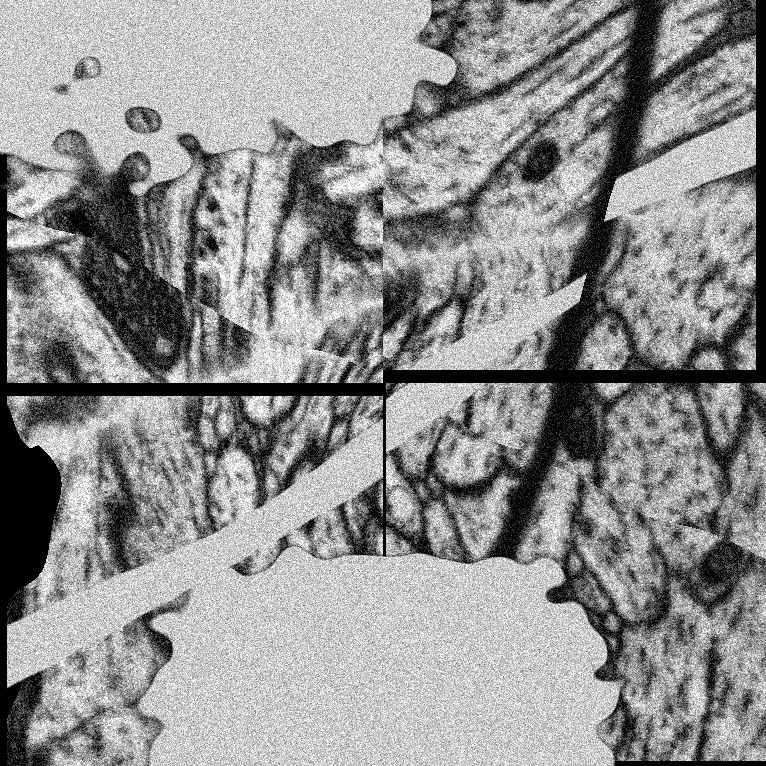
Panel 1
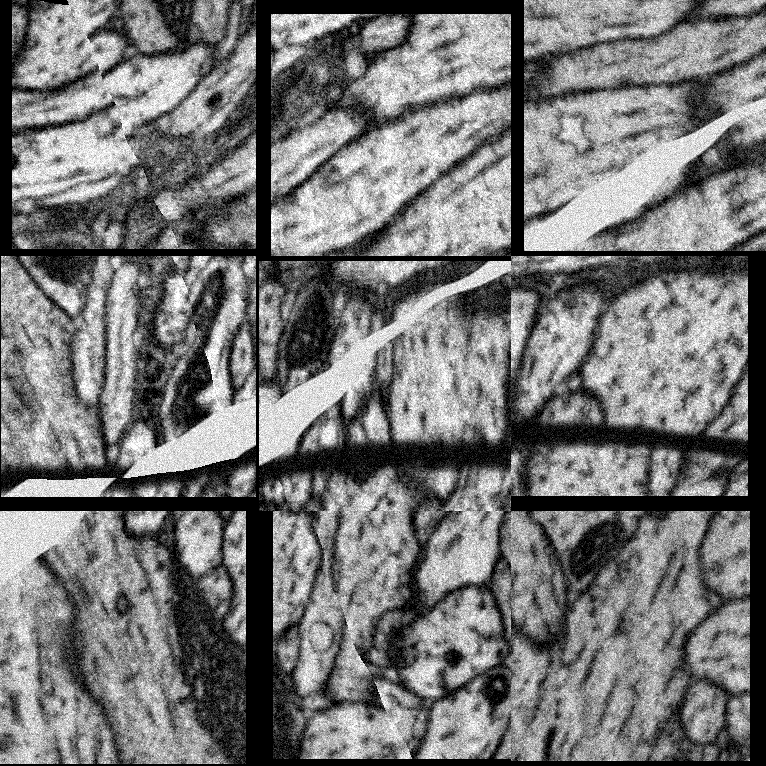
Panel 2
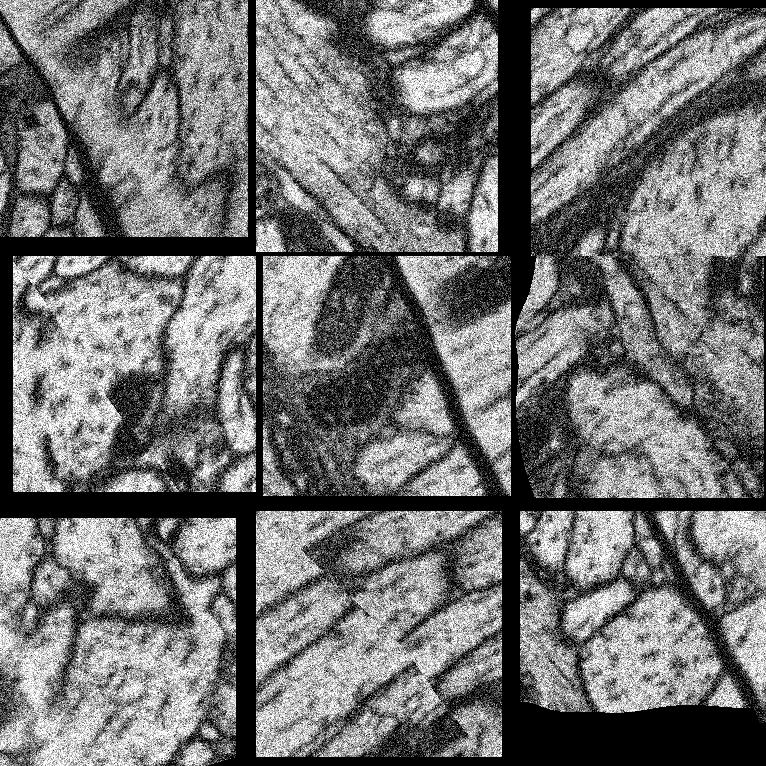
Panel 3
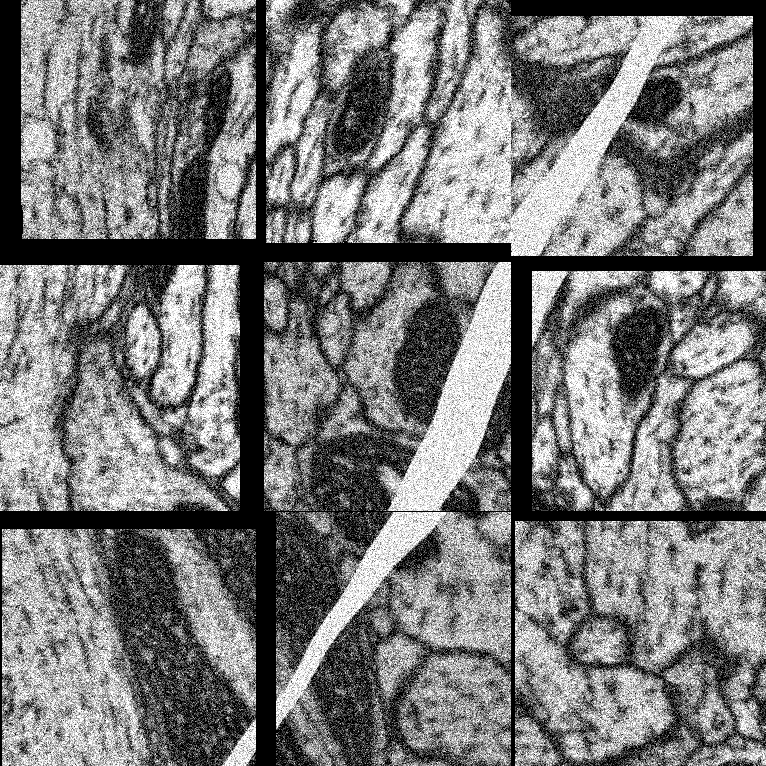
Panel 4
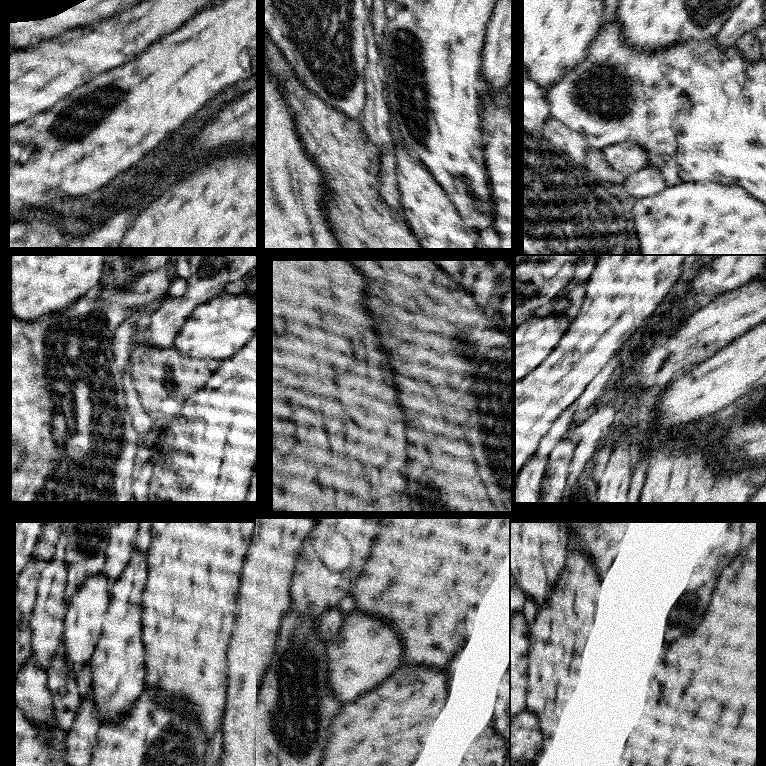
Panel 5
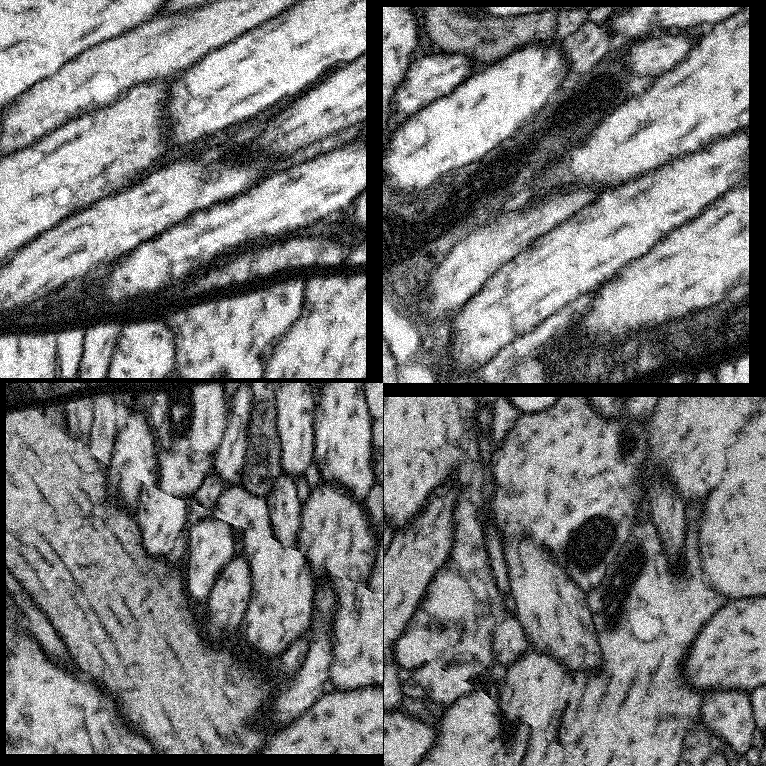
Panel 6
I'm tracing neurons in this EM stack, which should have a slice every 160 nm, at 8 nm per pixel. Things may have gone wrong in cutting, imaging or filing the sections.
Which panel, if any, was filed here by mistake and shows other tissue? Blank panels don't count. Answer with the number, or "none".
none

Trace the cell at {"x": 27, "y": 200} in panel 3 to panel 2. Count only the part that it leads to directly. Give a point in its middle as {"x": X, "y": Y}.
{"x": 199, "y": 539}

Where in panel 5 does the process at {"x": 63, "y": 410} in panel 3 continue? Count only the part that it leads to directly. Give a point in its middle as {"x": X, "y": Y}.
{"x": 398, "y": 756}

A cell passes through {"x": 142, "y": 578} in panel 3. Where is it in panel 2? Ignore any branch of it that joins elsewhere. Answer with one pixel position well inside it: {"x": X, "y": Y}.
{"x": 528, "y": 573}

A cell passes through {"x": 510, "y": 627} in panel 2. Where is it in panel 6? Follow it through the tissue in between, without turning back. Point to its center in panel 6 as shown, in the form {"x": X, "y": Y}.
{"x": 510, "y": 643}

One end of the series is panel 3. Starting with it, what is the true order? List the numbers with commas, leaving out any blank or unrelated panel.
3, 6, 2, 1, 5, 4

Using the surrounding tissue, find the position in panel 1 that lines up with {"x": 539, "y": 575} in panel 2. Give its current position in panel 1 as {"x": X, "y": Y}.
{"x": 655, "y": 610}

